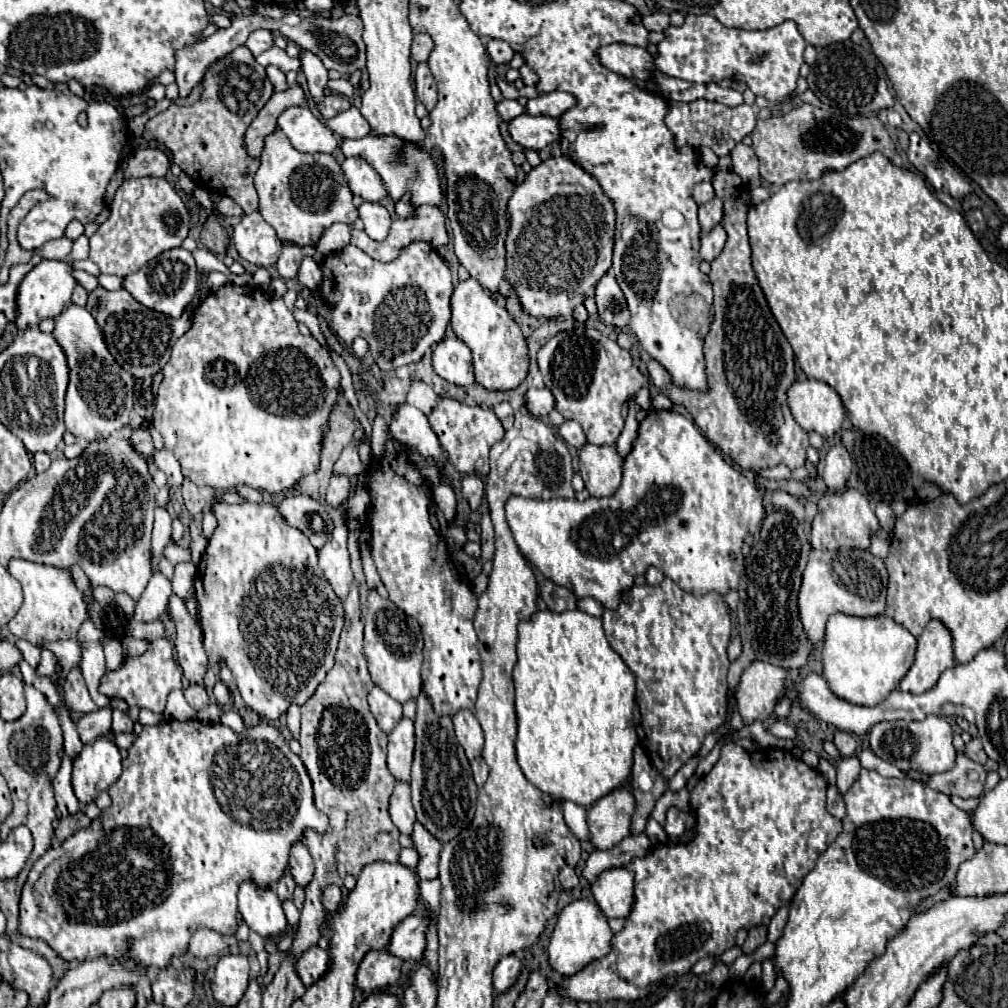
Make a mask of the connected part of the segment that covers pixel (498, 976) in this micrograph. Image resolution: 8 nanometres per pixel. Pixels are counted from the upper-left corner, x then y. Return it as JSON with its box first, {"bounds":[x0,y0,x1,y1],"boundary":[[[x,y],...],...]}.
{"bounds":[493,955,521,993],"boundary":[[[507,955],[503,957],[495,971],[493,971],[493,985],[495,985],[495,991],[501,993],[501,991],[507,991],[515,981],[517,977],[521,975],[521,959],[517,955]]]}

